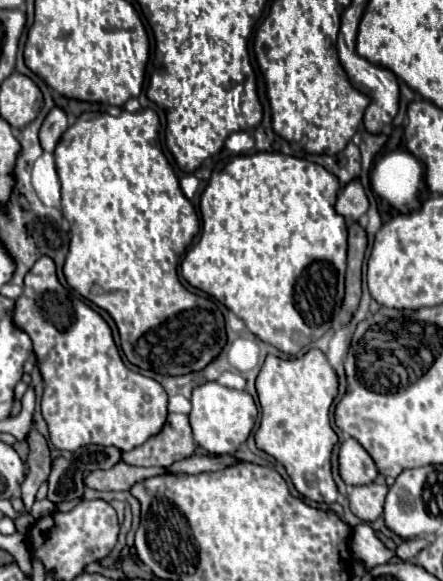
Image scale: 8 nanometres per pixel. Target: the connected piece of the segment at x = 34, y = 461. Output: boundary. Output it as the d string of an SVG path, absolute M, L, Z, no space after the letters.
M31 429L27 443L29 445L29 457L27 457L29 471L21 485L21 499L23 499L25 511L31 509L39 485L47 481L49 471L51 471L51 457L49 457L49 447L47 447L45 437L37 429Z

